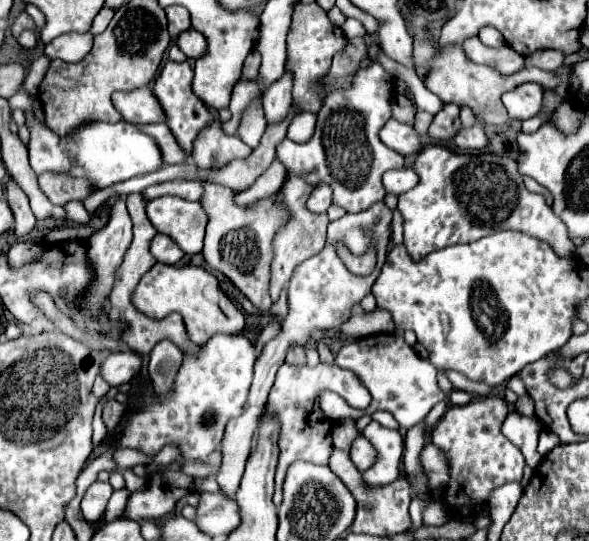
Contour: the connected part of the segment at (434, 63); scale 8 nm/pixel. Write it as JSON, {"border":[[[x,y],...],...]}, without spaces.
{"border":[[[433,40],[435,46],[435,56],[429,62],[429,70],[423,76],[425,88],[433,94],[437,94],[445,104],[447,102],[455,102],[455,104],[467,104],[475,114],[483,116],[487,124],[503,124],[509,120],[507,110],[501,104],[501,94],[511,90],[513,86],[519,86],[523,82],[537,82],[541,86],[547,88],[557,88],[559,84],[567,82],[567,78],[571,76],[571,72],[547,72],[547,70],[539,70],[539,68],[523,68],[515,74],[499,74],[499,70],[487,66],[487,64],[475,64],[465,56],[465,50],[461,44],[449,44],[449,46],[441,46],[437,40]]]}

